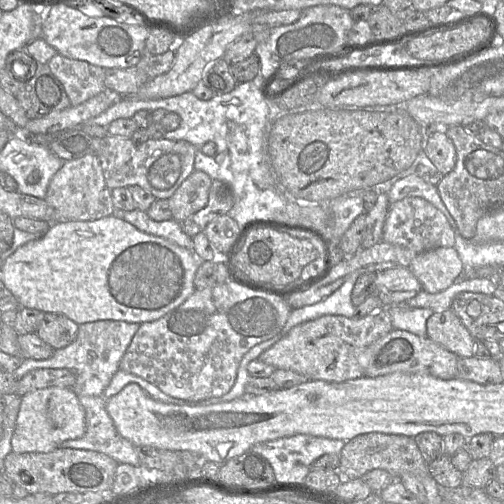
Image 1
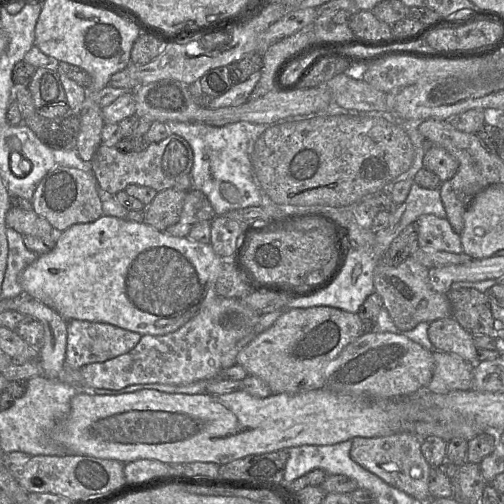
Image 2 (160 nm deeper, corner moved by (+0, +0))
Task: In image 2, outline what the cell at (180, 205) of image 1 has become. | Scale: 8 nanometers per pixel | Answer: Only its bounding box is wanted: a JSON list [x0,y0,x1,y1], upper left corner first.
[144,188,186,231]

